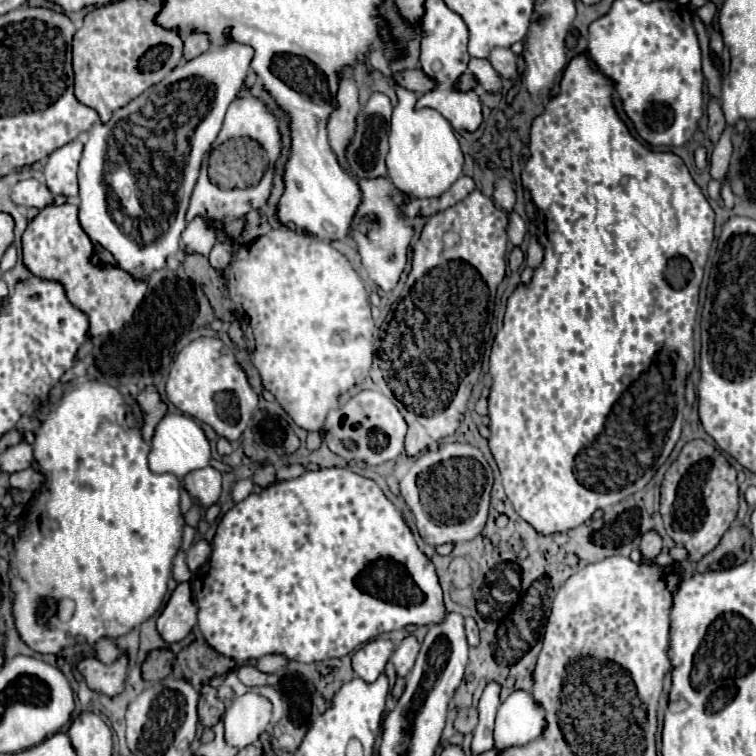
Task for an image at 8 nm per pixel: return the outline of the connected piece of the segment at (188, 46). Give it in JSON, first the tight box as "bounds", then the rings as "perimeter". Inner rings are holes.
{"bounds":[185,31,211,59],"perimeter":[[[191,31],[187,37],[185,37],[185,59],[193,59],[201,53],[205,53],[207,49],[211,49],[211,41],[209,41],[209,35],[205,33],[199,33],[199,31]]]}

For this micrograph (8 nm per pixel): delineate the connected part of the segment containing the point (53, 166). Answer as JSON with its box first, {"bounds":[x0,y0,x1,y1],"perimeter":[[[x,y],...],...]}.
{"bounds":[43,139,83,197],"perimeter":[[[75,139],[59,149],[55,149],[49,155],[49,161],[45,163],[43,175],[47,181],[47,187],[55,195],[65,195],[65,197],[77,197],[79,195],[79,181],[77,181],[77,171],[79,171],[79,159],[83,151],[83,141]]]}

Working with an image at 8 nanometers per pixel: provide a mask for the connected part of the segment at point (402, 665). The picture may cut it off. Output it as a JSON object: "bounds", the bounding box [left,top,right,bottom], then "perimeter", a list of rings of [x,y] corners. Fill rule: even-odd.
{"bounds":[391,637,419,677],"perimeter":[[[407,637],[401,641],[401,645],[397,645],[391,661],[395,665],[395,671],[397,671],[397,677],[407,677],[409,671],[413,669],[413,663],[415,663],[415,657],[419,653],[419,643],[415,641],[415,637]]]}

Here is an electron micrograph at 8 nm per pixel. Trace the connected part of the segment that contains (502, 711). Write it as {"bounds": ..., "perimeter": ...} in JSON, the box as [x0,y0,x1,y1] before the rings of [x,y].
{"bounds":[495,691,545,749],"perimeter":[[[513,691],[497,711],[495,719],[495,747],[507,749],[525,745],[539,737],[545,729],[545,711],[525,691]]]}

